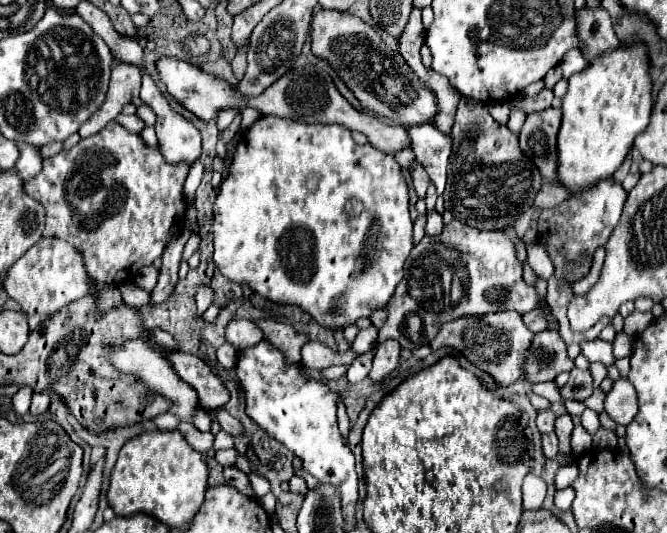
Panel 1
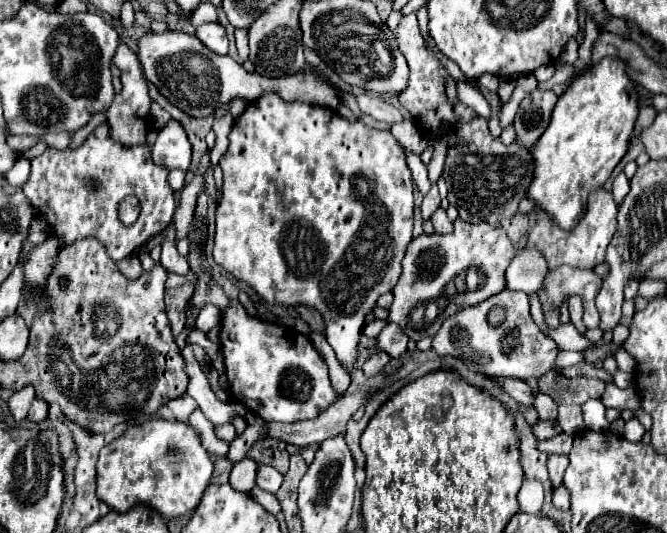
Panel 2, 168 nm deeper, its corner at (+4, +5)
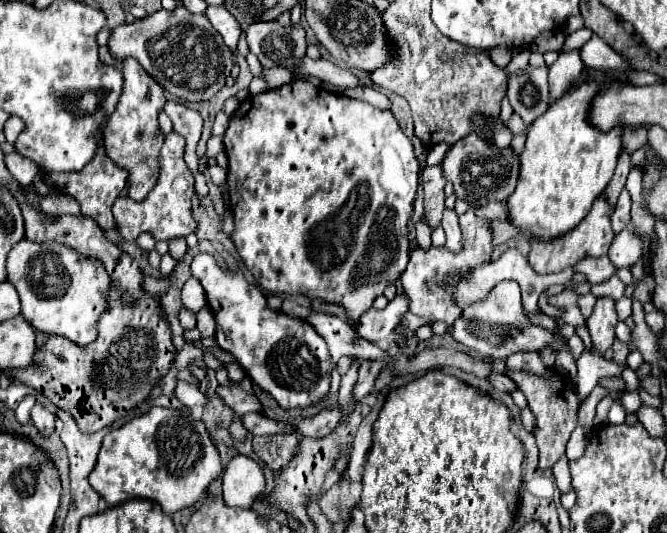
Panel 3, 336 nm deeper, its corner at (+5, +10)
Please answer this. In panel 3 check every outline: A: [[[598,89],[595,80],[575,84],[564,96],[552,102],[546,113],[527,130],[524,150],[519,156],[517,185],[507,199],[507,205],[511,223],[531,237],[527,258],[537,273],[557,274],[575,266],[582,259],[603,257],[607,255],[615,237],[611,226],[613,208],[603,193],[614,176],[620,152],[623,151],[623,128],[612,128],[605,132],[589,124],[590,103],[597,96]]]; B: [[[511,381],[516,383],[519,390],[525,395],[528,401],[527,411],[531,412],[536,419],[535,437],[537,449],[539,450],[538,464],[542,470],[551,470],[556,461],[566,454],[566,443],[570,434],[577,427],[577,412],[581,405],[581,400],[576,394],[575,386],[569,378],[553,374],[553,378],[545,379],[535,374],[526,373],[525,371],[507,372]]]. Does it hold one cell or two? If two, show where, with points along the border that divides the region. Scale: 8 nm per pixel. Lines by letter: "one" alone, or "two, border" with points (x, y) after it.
A: two, border (602, 195), (593, 201), (591, 207), (574, 228), (549, 240), (531, 238)
B: one

